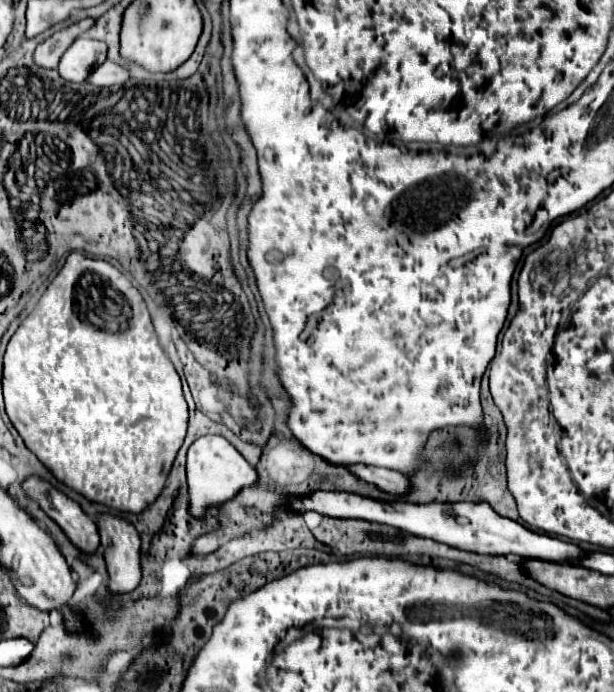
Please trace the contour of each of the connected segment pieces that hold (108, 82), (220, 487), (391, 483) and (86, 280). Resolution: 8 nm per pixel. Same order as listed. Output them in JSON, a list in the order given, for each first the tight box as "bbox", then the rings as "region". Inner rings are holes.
[{"bbox":[85,61,129,87],"region":[[[105,61],[89,73],[85,83],[97,85],[97,87],[111,87],[111,85],[117,85],[117,83],[125,83],[127,79],[129,79],[129,73],[127,73],[125,67],[121,67],[113,61]]]},{"bbox":[187,435,255,517],"region":[[[207,435],[199,437],[191,443],[187,451],[187,485],[189,485],[189,499],[191,499],[191,513],[201,517],[207,505],[219,505],[231,499],[237,489],[255,483],[255,469],[241,457],[235,447],[229,445],[225,437]]]},{"bbox":[347,465,409,495],"region":[[[349,465],[347,469],[353,475],[357,475],[359,479],[363,479],[367,483],[373,483],[373,485],[379,485],[387,493],[399,493],[399,495],[403,495],[409,489],[405,477],[399,471],[371,467],[371,465]]]},{"bbox":[3,253,187,513],"region":[[[81,253],[67,255],[57,277],[9,339],[3,355],[3,395],[13,427],[61,483],[125,513],[141,513],[155,501],[187,431],[181,379],[157,339],[141,293],[109,261]]]}]

